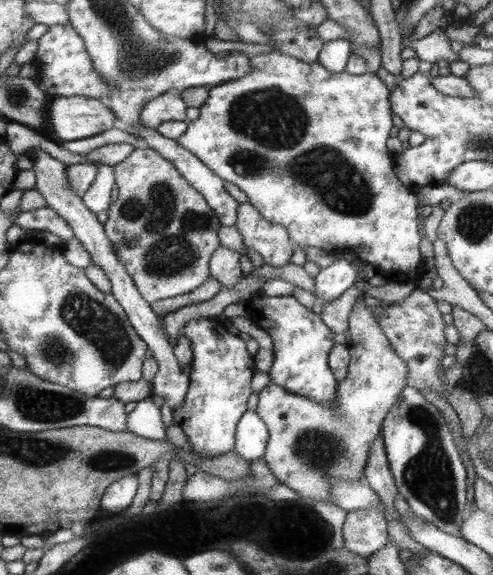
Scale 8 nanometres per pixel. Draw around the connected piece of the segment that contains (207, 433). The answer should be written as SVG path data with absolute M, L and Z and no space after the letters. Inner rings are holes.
M213 317L191 318L183 329L191 345L192 361L187 391L182 402L172 409L172 425L183 431L194 455L214 457L228 453L234 449L236 424L247 410L246 403L252 394L249 383L255 371L254 358L248 354L247 344Z

